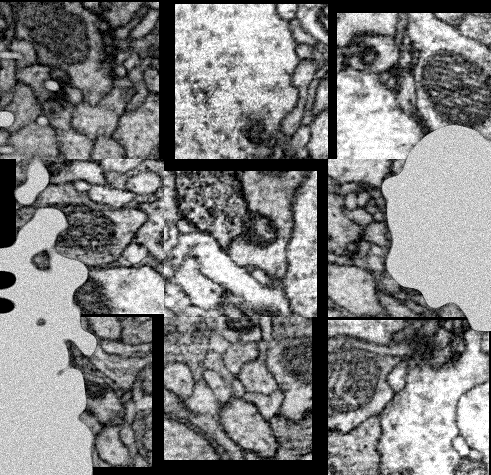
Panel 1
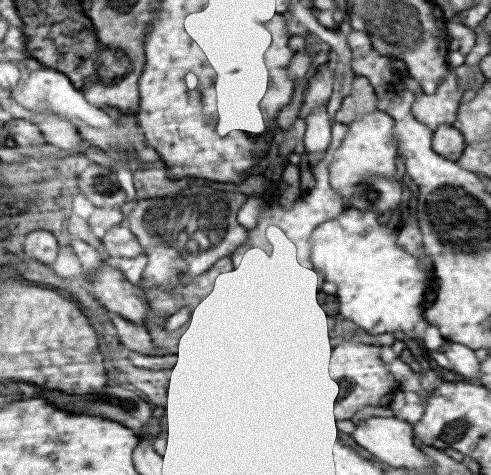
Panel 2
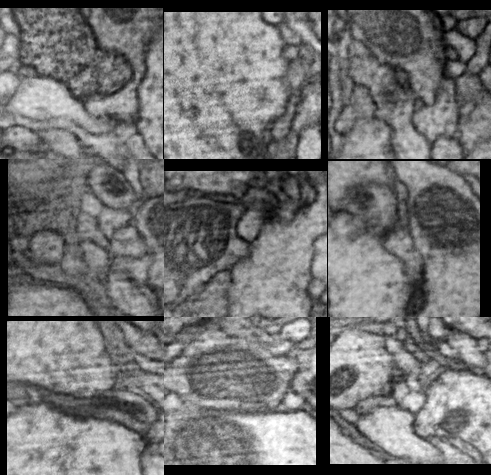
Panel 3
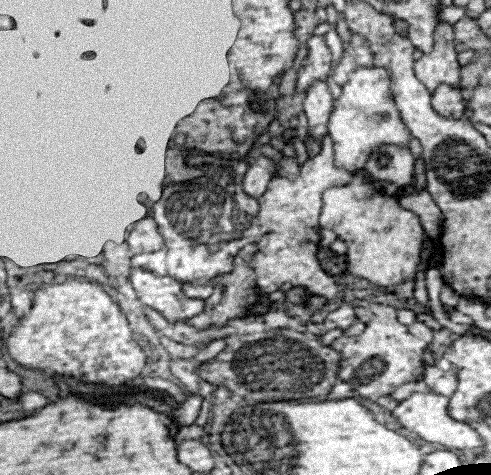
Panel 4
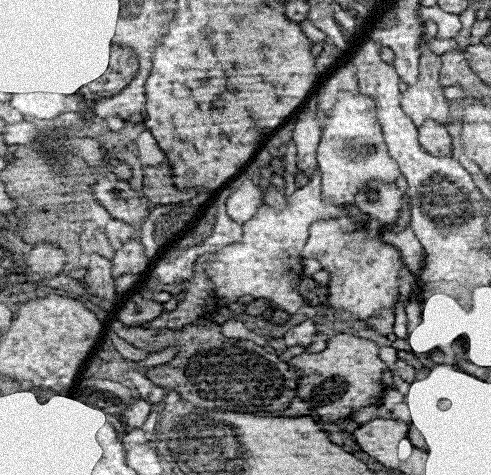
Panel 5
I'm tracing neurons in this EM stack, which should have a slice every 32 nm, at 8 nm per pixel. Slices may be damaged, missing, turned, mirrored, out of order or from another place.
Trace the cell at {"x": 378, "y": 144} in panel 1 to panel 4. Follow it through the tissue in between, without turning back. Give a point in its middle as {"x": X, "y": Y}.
{"x": 384, "y": 240}

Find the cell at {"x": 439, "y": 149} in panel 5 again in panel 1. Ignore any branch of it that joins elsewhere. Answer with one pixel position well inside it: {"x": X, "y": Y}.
{"x": 108, "y": 155}

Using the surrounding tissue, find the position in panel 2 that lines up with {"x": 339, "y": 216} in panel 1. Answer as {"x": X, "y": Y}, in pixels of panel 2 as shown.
{"x": 374, "y": 368}

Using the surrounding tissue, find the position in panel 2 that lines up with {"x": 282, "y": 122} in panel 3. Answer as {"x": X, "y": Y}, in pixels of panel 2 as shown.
{"x": 289, "y": 111}

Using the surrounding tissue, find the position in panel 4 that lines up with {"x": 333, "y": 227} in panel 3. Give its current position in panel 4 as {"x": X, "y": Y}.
{"x": 350, "y": 186}

